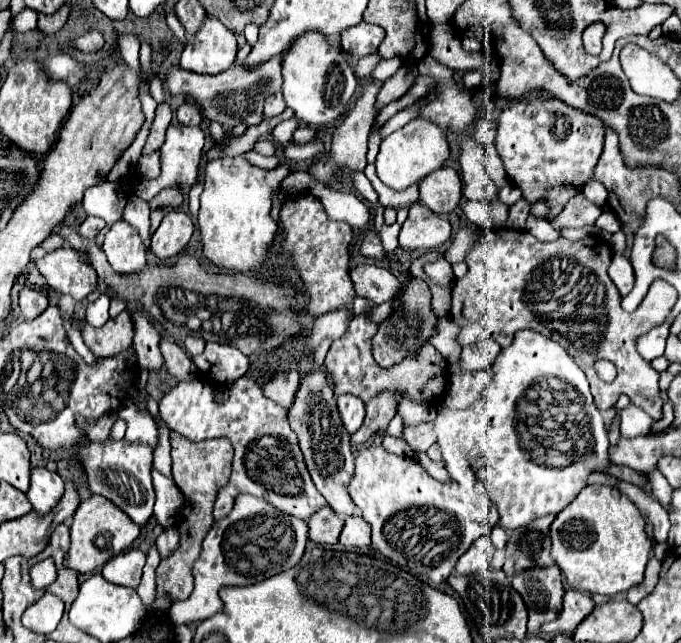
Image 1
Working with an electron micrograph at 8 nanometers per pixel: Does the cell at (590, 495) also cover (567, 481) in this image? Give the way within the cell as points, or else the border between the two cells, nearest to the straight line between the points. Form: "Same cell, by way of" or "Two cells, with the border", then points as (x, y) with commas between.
Two cells, with the border (556, 515), (588, 485)

